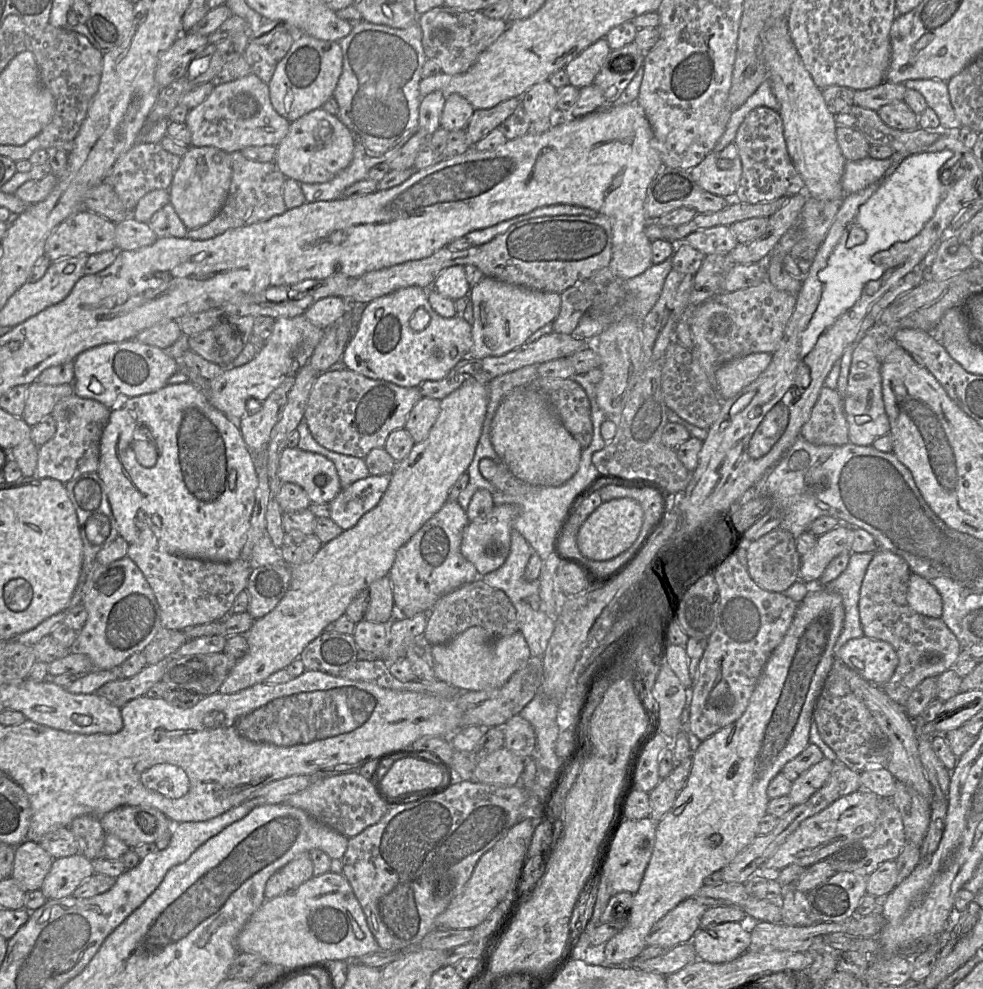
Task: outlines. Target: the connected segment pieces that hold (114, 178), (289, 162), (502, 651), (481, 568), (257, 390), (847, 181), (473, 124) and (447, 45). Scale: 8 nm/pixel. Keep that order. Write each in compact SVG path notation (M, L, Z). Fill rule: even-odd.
M138 141L113 166L104 183L109 183L128 212L133 212L140 199L157 189L169 189L181 157L166 151L160 143Z
M321 107L290 123L287 135L277 146L274 163L286 178L298 183L325 183L350 164L353 152L354 140L350 130L336 115Z
M472 626L448 643L433 645L431 650L436 678L459 691L499 688L531 657L529 646L520 631L493 638L481 626Z
M513 504L497 505L483 520L469 522L463 532L460 551L480 575L488 574L501 567L510 552L513 523L520 514L520 508Z
M304 315L276 319L271 336L251 361L239 367L226 367L221 375L209 381L208 401L230 421L240 420L248 414L249 400L263 402L285 379L296 376L309 362L323 333Z
M870 156L857 161L846 161L842 176L844 193L859 192L877 182L891 165L891 158L874 159Z
M511 98L494 107L475 110L465 127L467 141L471 147L499 127L519 106L520 98Z
M446 5L437 6L418 17L422 29L422 46L427 58L435 59L446 74L466 72L479 55L506 30L506 19L492 19L482 11L458 10Z

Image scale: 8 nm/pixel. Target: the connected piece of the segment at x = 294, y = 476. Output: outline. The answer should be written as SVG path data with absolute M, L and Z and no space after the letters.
M283 449L278 477L283 483L299 485L311 503L328 504L342 490L334 463L328 458L299 449Z

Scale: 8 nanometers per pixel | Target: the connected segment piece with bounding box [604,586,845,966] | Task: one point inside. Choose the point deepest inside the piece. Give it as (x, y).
(716, 815)

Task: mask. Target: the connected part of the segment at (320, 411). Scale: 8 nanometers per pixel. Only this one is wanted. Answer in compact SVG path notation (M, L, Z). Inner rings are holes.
M347 368L319 373L304 412L309 431L324 448L365 459L374 448L383 448L389 434L402 429L415 404L422 398L419 387L400 387L373 380Z

